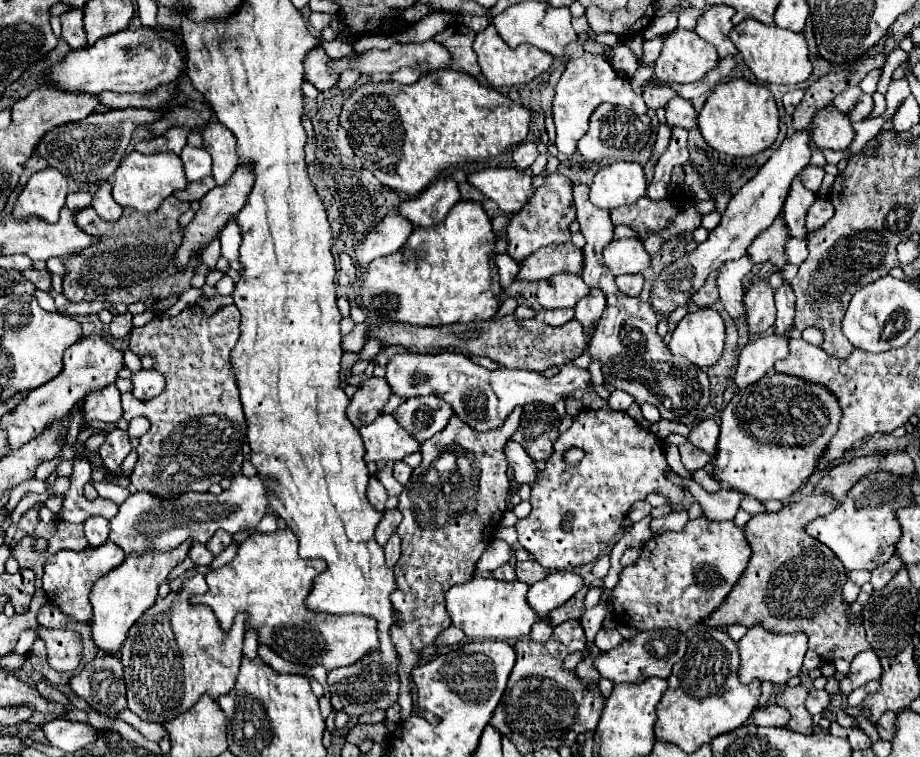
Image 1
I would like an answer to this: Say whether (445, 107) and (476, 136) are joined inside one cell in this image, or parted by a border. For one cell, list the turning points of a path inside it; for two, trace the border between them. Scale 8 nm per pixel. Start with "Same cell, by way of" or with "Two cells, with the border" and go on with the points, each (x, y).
Same cell, by way of (459, 119), (469, 131)

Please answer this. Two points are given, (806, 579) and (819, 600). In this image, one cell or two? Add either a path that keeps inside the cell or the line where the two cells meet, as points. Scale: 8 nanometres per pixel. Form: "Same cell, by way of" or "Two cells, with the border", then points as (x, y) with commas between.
Same cell, by way of (810, 593)

